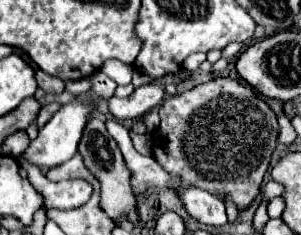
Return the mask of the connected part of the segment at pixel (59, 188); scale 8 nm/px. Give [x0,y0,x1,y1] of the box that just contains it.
[19,158,93,210]

